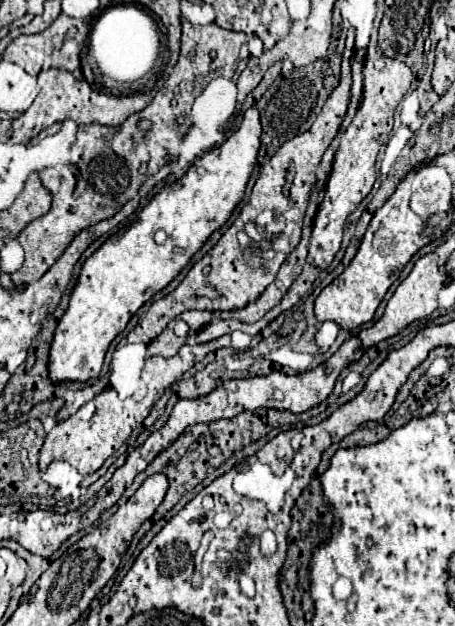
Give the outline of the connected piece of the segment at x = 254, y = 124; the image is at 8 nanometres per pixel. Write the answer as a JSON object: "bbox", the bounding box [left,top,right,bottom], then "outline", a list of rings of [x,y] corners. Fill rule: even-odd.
{"bbox":[48,106,260,382],"outline":[[[252,106],[246,110],[240,128],[224,144],[214,146],[202,158],[198,158],[182,176],[178,188],[162,188],[150,200],[150,204],[142,208],[136,224],[132,224],[124,234],[110,236],[84,262],[78,284],[70,296],[70,306],[54,332],[48,364],[50,378],[54,382],[86,382],[100,376],[110,342],[126,328],[140,306],[144,306],[156,292],[166,288],[202,248],[208,236],[220,230],[232,216],[244,198],[246,184],[256,164],[260,136],[260,112],[256,106]],[[158,230],[166,232],[164,244],[156,244],[154,240]]]}

